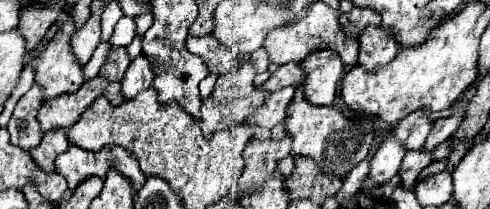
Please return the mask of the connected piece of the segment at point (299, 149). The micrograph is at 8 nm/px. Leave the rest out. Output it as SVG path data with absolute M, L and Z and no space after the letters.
M302 85L296 89L296 95L292 97L292 101L286 109L284 129L286 129L286 135L292 137L292 155L294 157L310 157L320 167L320 171L336 175L336 177L346 177L360 161L364 161L368 151L370 151L372 141L376 139L374 137L374 119L354 121L354 119L348 119L344 113L340 113L332 107L318 109L316 105L306 105L306 101L302 101Z

